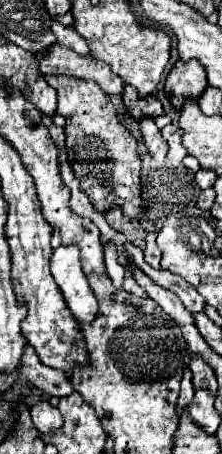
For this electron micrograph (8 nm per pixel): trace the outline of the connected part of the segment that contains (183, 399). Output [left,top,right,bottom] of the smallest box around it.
[178,367,194,409]

